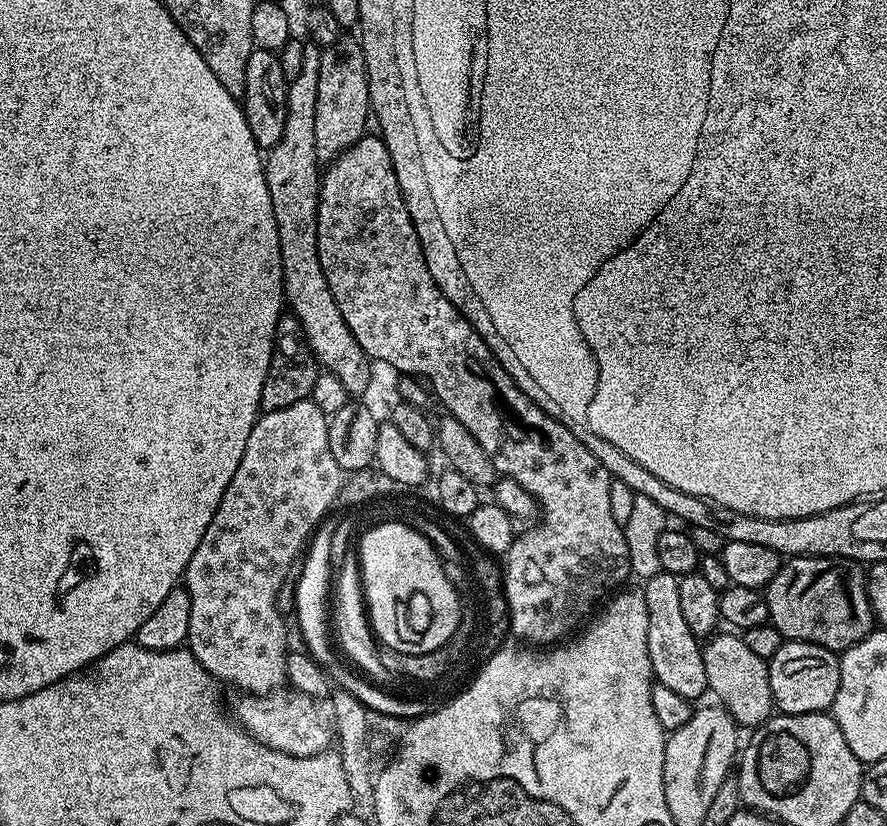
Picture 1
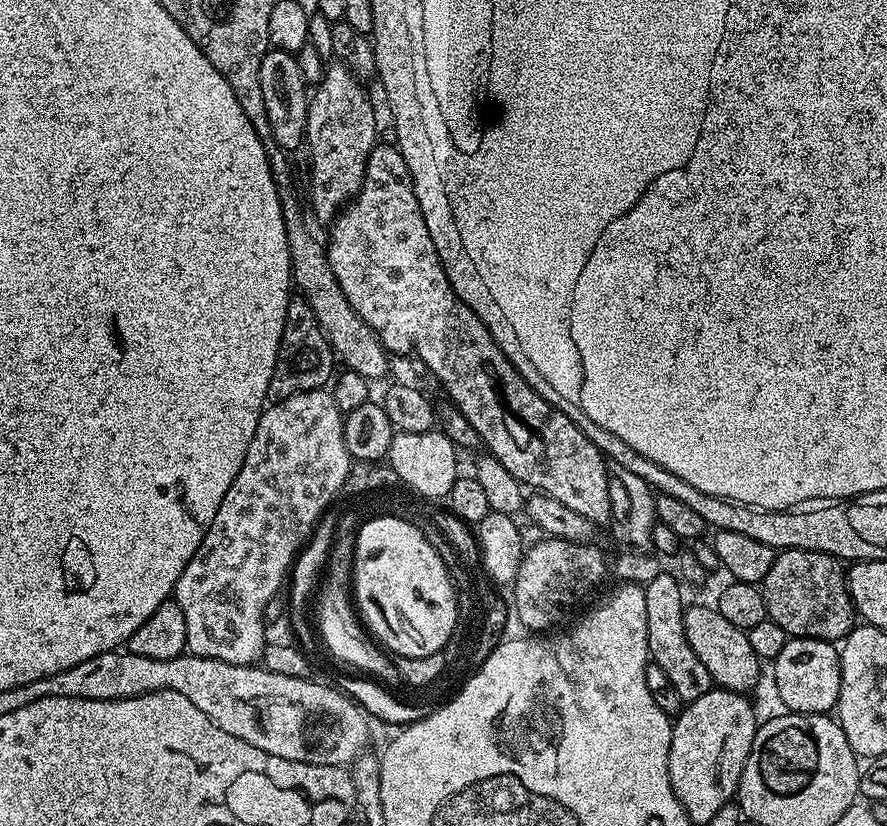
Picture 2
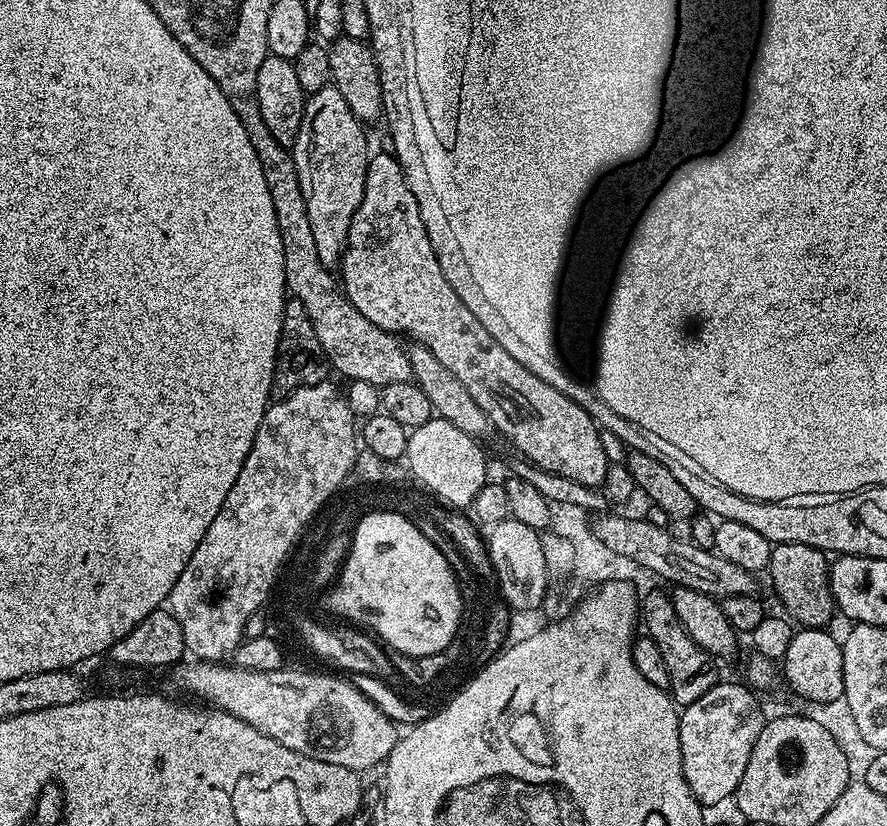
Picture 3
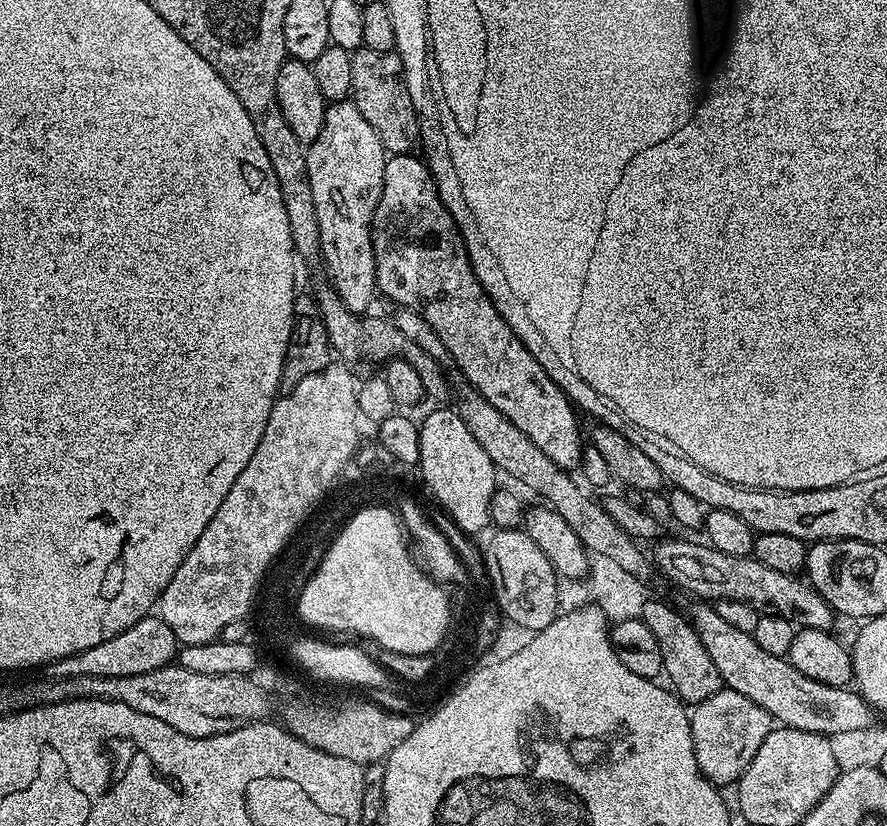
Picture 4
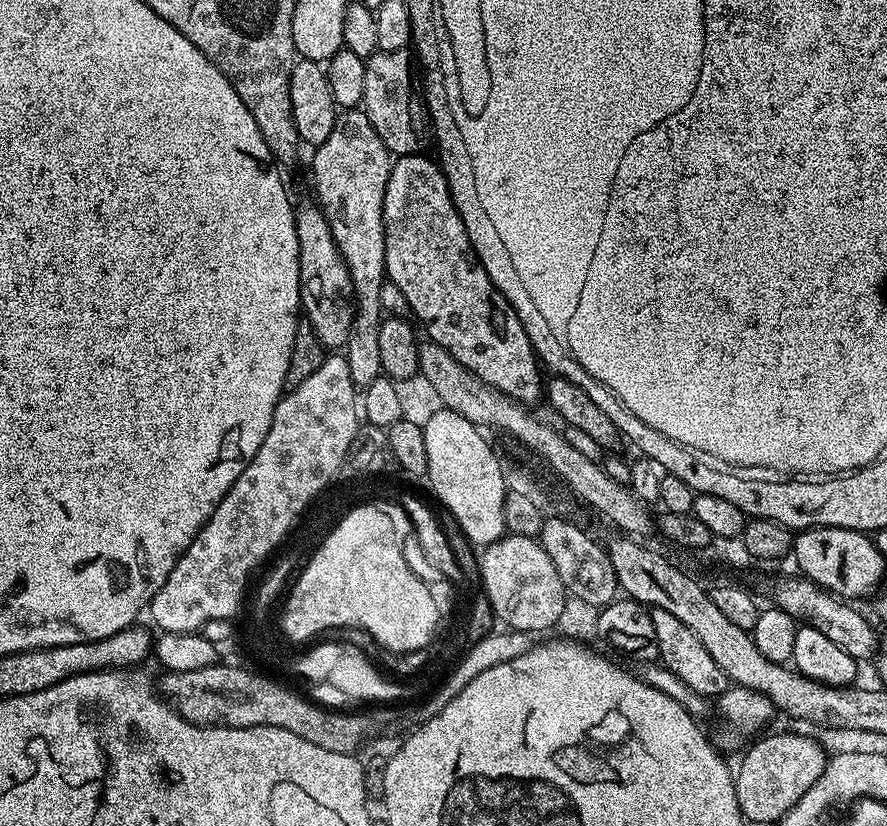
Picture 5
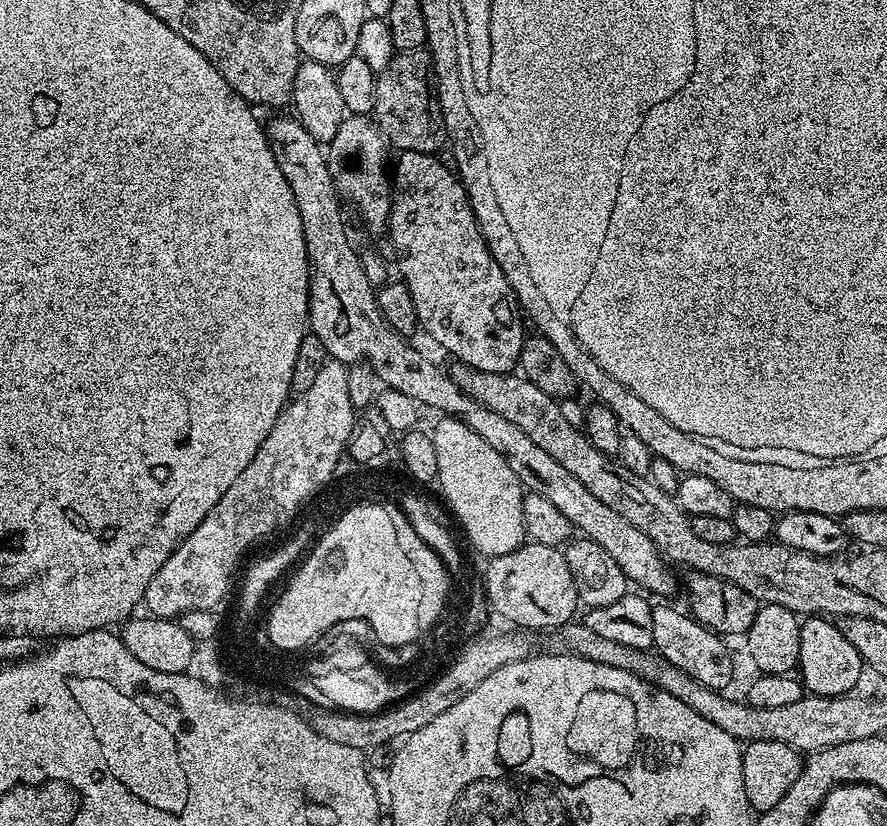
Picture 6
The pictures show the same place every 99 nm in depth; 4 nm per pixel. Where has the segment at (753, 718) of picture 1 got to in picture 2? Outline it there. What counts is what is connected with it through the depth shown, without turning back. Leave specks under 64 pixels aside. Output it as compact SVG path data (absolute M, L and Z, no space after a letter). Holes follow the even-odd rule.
M689 603L684 609L684 629L690 642L690 650L698 654L702 666L710 670L713 685L741 694L751 693L751 688L760 680L762 661L750 646L747 631L733 626L727 618L722 618L714 606Z

